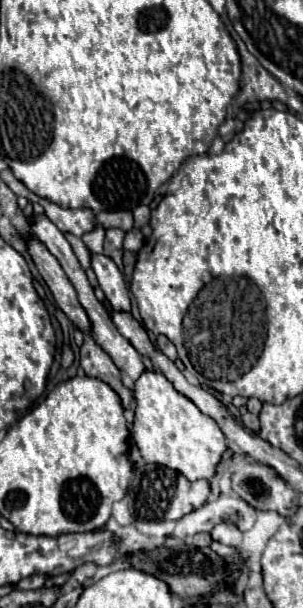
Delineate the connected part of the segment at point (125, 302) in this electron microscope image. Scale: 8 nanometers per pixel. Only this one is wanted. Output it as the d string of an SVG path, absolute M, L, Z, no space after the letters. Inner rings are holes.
M92 255L92 269L98 277L100 289L104 291L108 303L114 311L130 311L130 297L126 289L126 281L116 267L116 263L106 255Z

